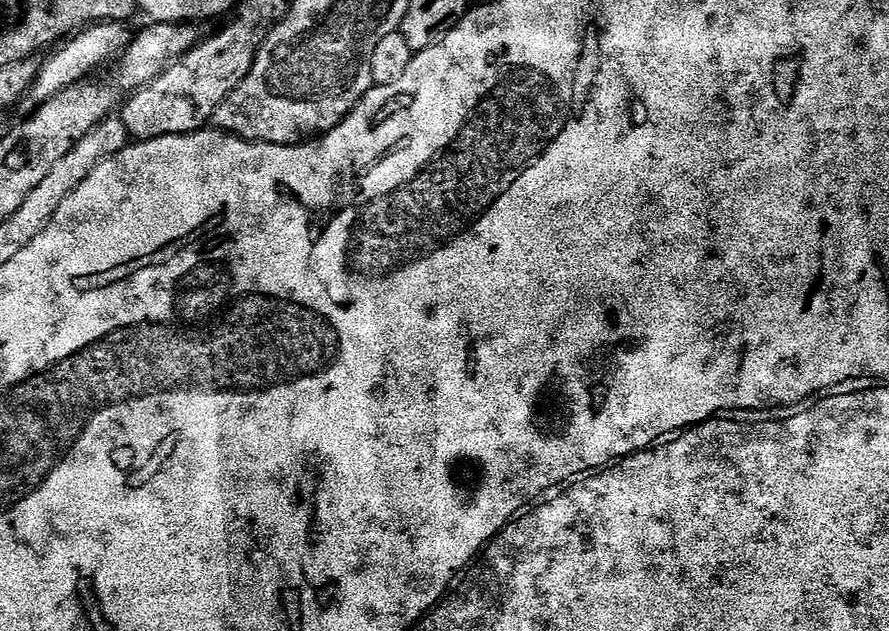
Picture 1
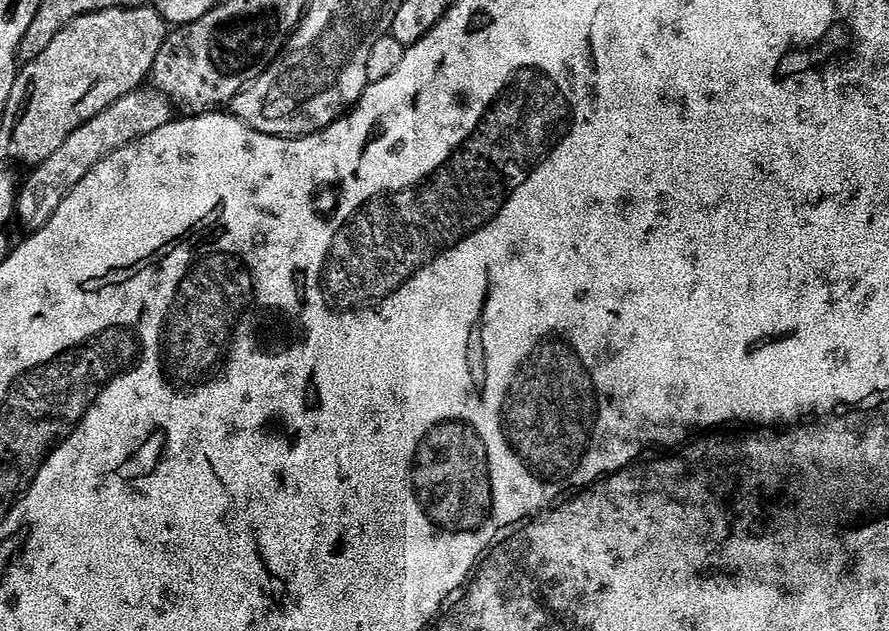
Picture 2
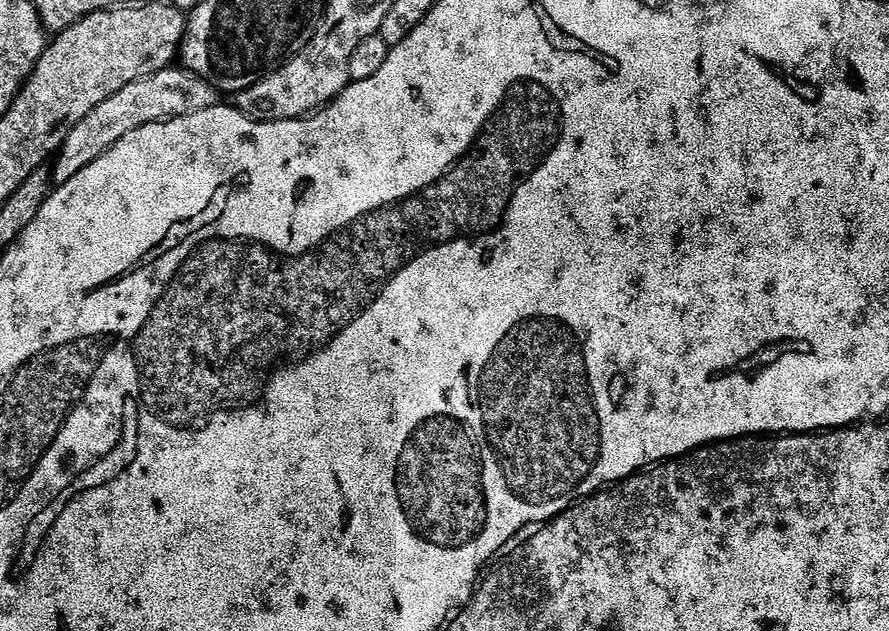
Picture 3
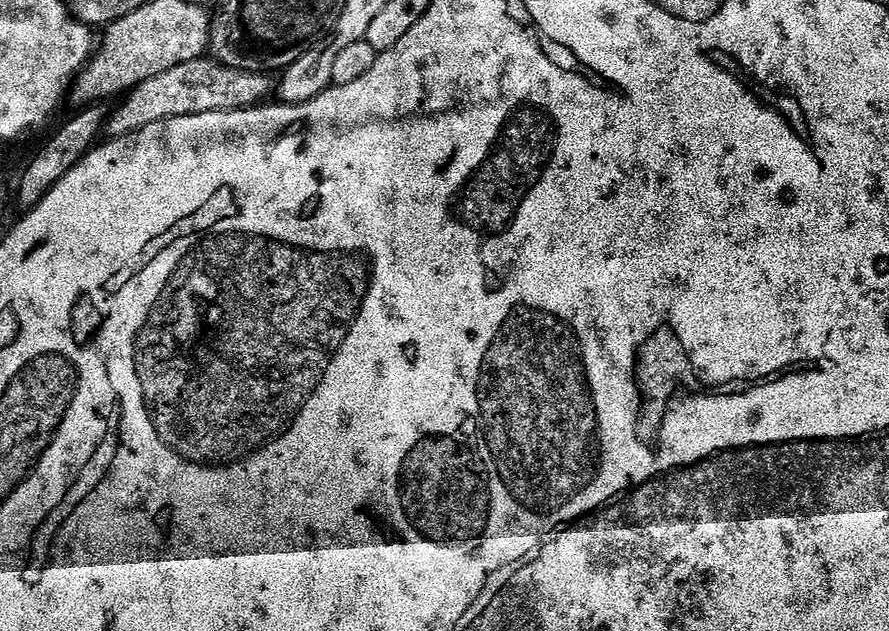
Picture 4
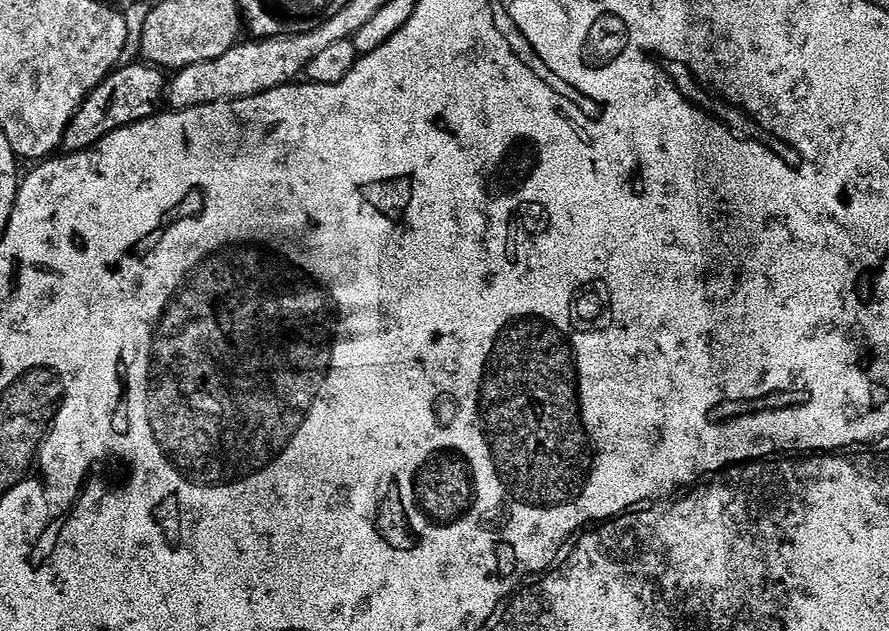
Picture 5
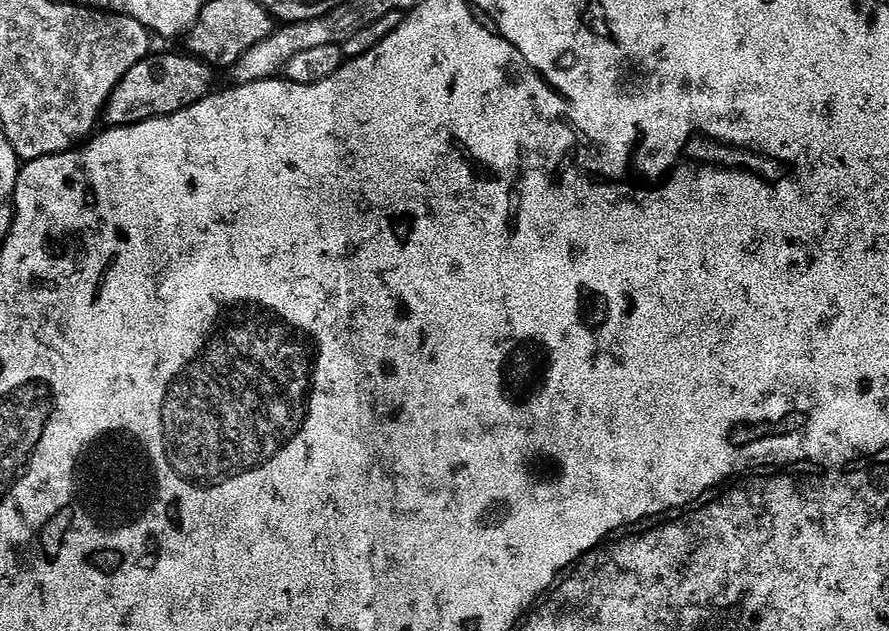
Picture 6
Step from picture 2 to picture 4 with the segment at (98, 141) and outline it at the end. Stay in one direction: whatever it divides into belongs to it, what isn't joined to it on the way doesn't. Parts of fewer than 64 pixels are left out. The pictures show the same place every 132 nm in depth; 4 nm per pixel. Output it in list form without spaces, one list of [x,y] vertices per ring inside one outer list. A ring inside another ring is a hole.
[[[214,58],[182,62],[182,66],[166,70],[166,74],[158,74],[158,78],[146,78],[146,82],[127,93],[126,98],[121,99],[117,103],[121,104],[107,117],[106,132],[109,137],[115,138],[134,134],[154,122],[179,116],[230,112],[234,108],[255,108],[263,105],[271,97],[268,96],[271,92],[273,95],[274,80],[271,75],[234,70],[230,66],[219,64]]]

